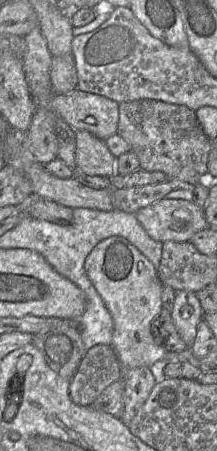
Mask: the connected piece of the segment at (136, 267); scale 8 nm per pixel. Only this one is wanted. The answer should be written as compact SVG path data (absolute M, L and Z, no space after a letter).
M111 236L100 241L88 254L84 262L84 270L113 319L112 347L122 367L129 369L152 367L168 352L154 342L151 333L151 324L163 309L161 292L164 287L153 263L124 237Z

